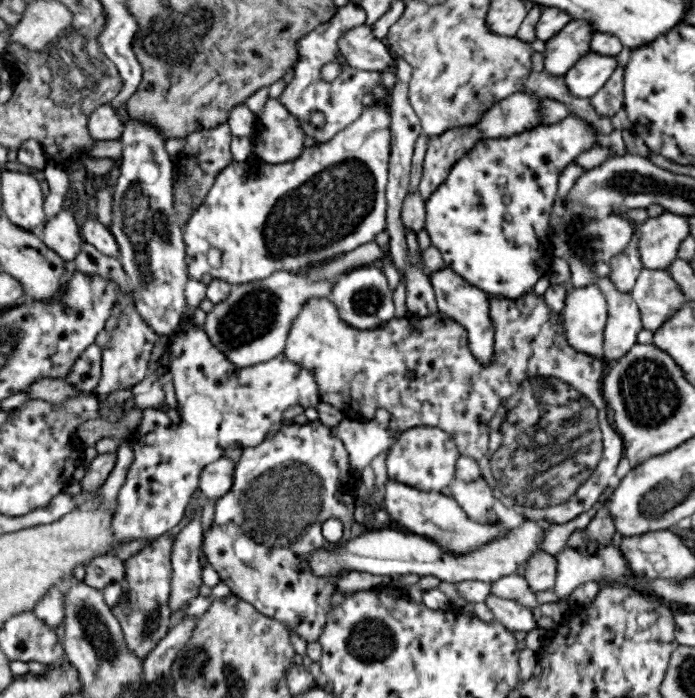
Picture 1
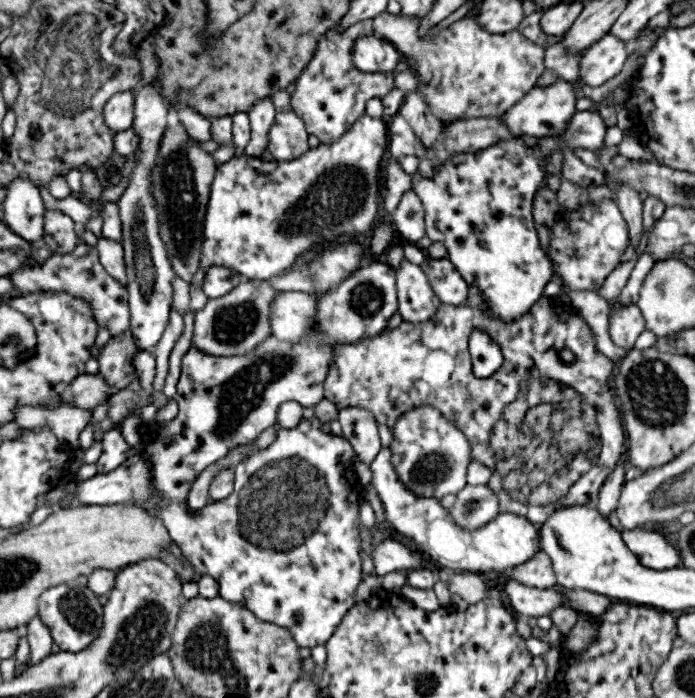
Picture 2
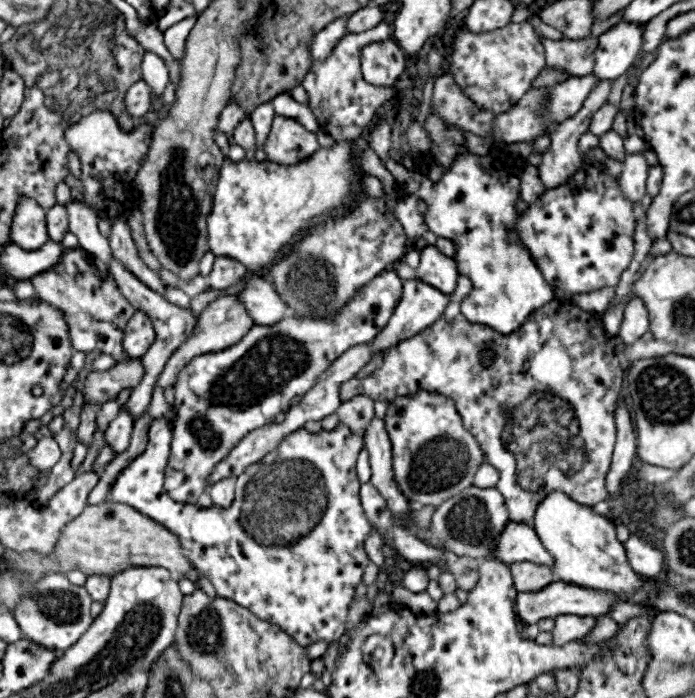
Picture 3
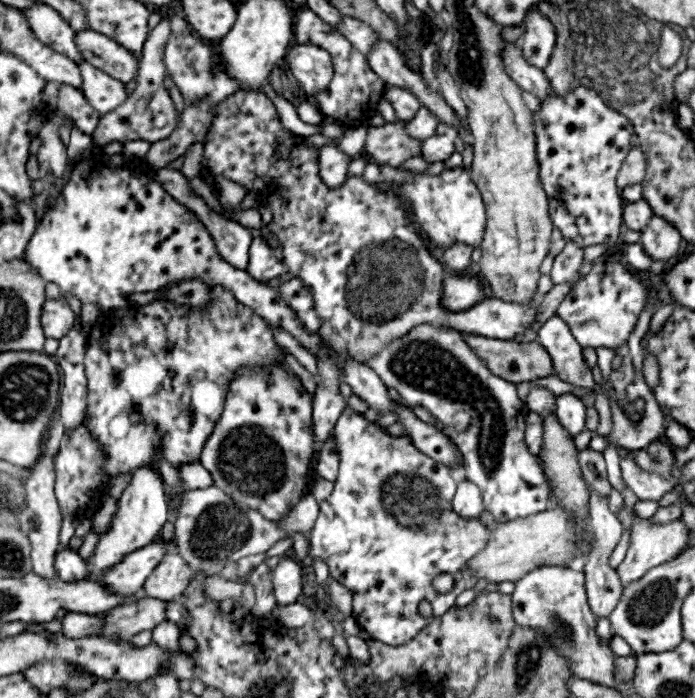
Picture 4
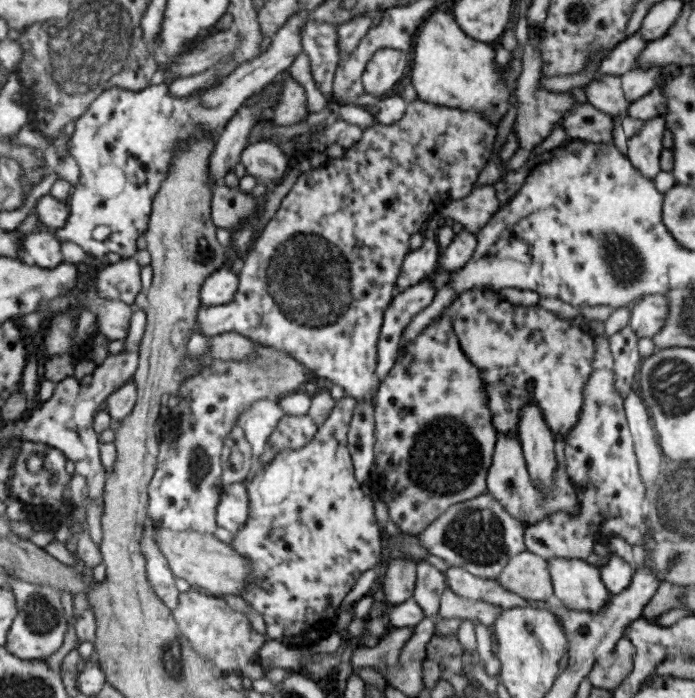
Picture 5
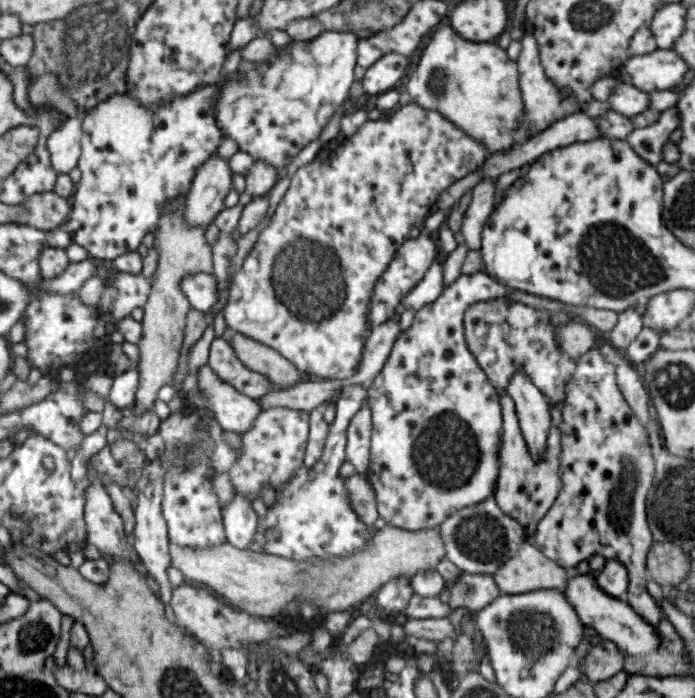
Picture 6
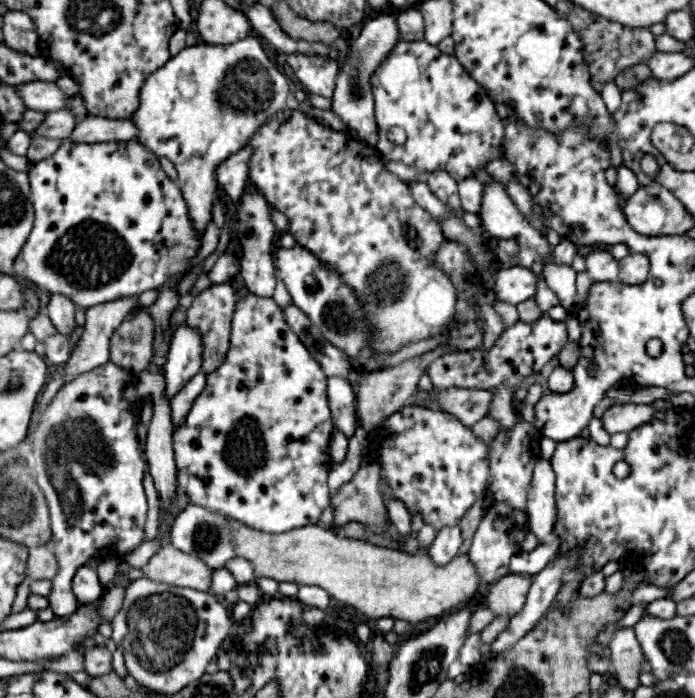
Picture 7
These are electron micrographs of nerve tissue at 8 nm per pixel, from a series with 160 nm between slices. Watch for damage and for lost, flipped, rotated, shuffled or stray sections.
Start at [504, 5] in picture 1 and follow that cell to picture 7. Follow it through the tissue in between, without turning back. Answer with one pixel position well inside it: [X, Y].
[220, 25]

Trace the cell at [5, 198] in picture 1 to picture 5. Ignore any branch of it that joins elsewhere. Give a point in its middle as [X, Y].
[45, 251]

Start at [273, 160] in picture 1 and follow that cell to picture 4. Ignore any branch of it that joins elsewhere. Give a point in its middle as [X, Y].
[389, 144]

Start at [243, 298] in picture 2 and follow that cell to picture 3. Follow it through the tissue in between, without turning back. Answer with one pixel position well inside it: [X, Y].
[221, 324]

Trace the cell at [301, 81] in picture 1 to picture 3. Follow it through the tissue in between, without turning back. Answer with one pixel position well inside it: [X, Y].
[344, 105]

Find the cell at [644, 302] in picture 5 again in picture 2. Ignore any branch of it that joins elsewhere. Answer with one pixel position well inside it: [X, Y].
[625, 322]

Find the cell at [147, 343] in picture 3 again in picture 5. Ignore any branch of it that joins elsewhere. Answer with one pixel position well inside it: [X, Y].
[64, 421]

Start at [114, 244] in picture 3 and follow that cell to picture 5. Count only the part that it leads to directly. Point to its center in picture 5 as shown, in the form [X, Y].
[121, 281]

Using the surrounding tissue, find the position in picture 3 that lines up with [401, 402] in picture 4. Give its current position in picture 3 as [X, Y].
[293, 402]

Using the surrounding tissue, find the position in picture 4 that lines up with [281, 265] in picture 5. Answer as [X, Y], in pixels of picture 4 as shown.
[413, 265]

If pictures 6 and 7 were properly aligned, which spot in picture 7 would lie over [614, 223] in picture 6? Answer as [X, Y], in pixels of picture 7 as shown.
[80, 223]

